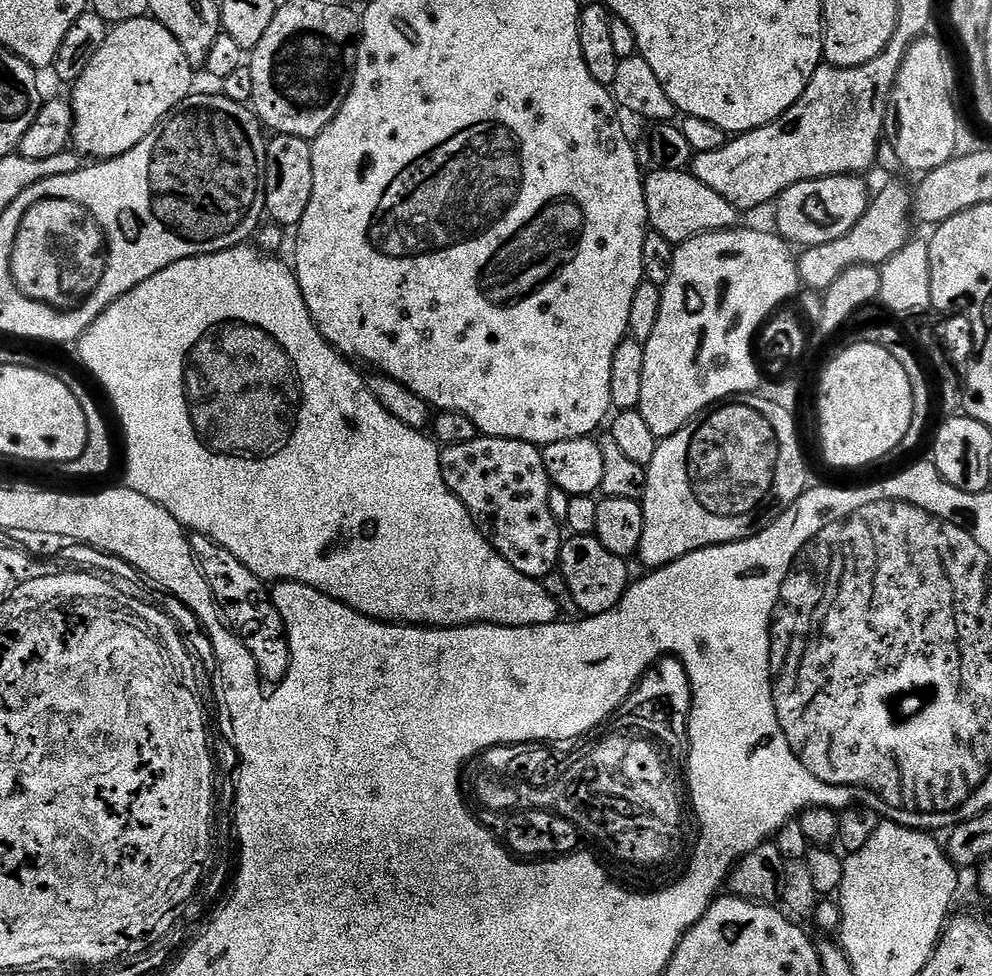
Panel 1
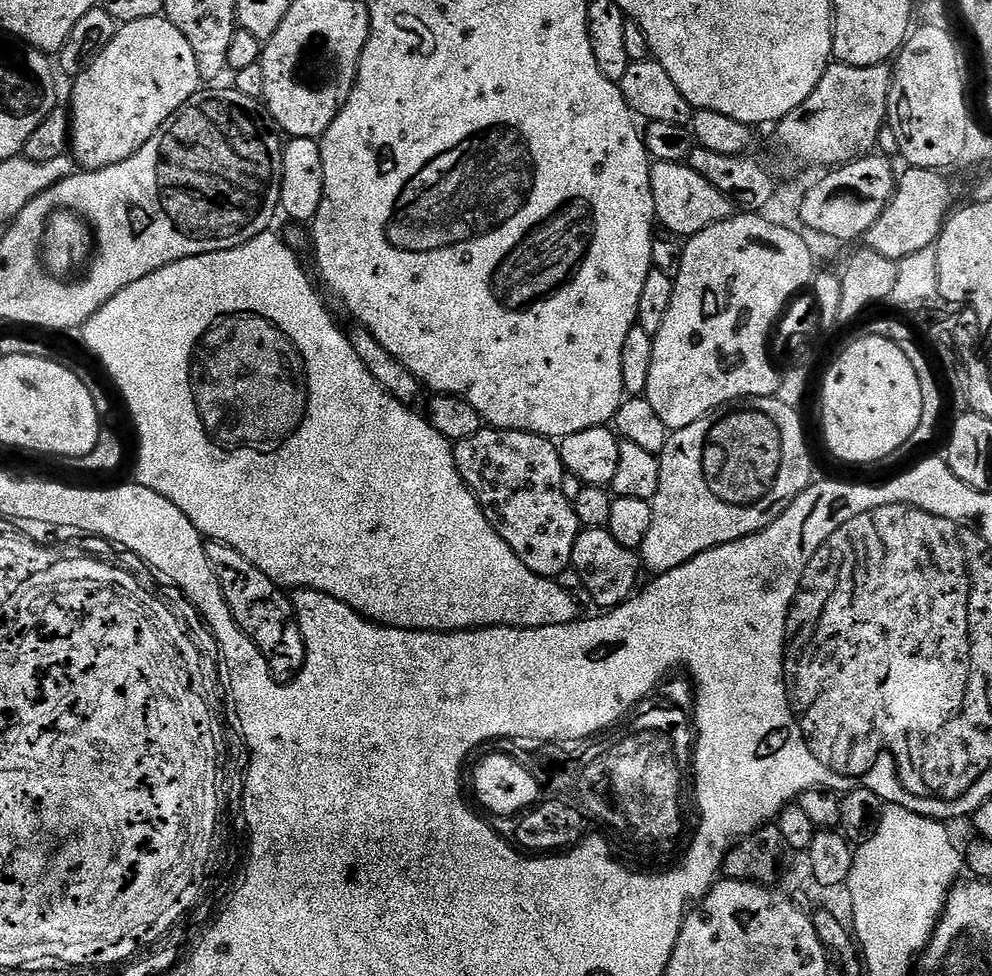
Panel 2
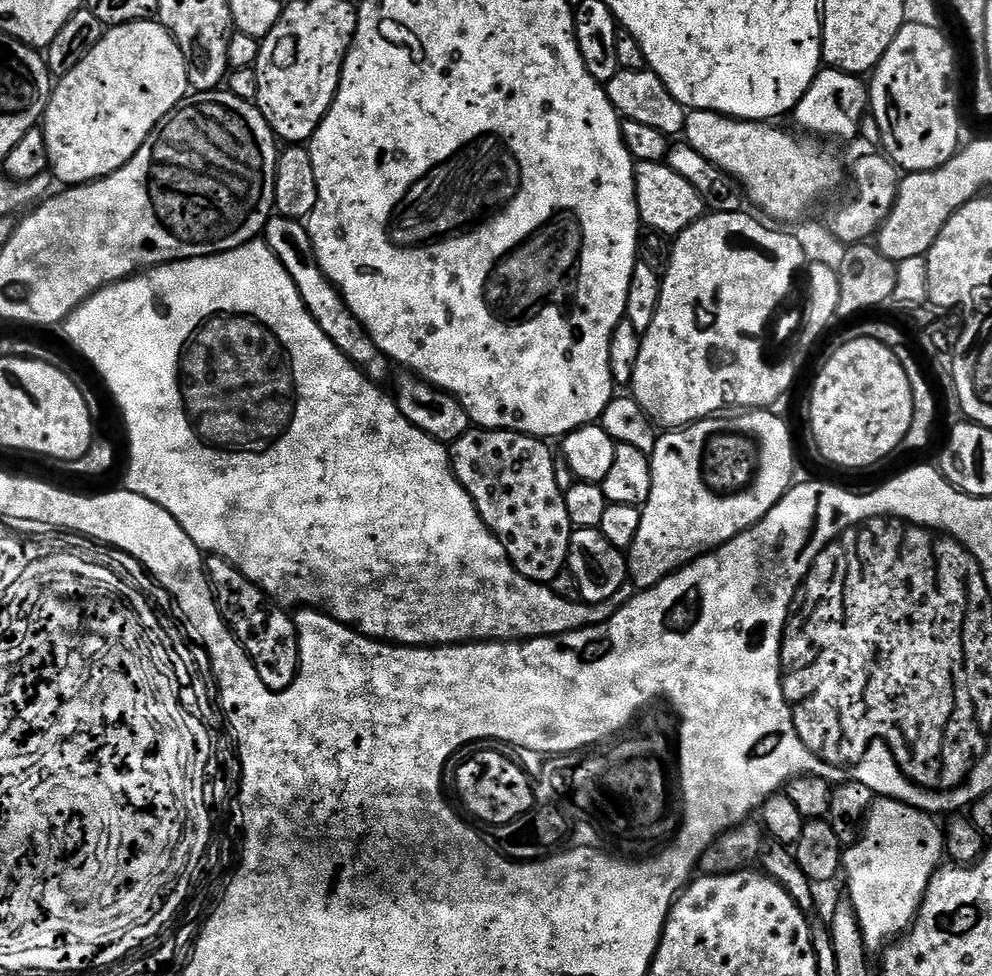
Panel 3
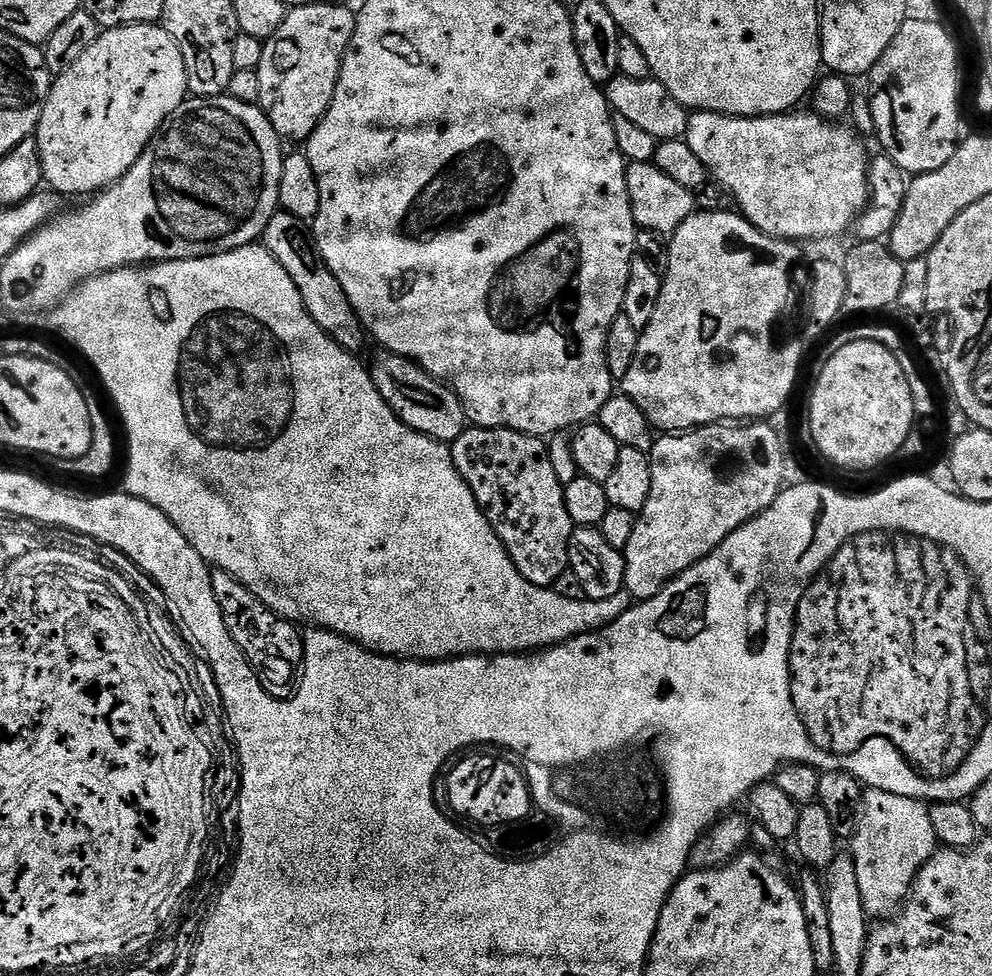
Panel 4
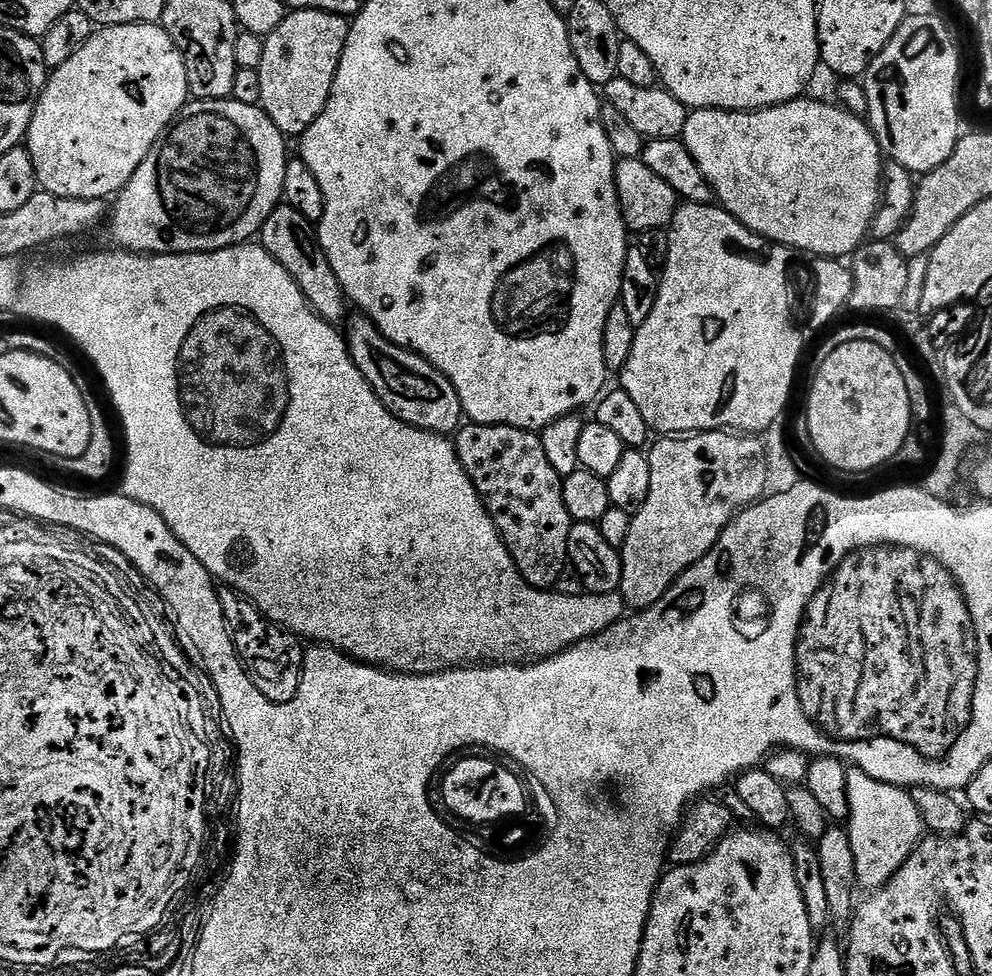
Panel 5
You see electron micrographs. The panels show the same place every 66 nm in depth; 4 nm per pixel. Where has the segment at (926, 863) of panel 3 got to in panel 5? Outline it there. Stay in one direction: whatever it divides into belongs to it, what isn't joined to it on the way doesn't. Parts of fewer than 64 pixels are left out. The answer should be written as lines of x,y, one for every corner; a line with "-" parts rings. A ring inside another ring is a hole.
853,767
847,769
847,774
849,814
846,827
850,850
854,850
856,883
861,889
875,890
888,883
888,879
908,861
910,854
925,839
926,829
909,789
878,782
878,778
870,778
870,774

